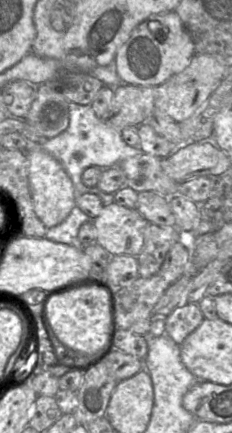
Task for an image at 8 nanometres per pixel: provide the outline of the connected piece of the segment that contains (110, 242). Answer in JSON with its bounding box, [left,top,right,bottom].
[91,204,149,256]

